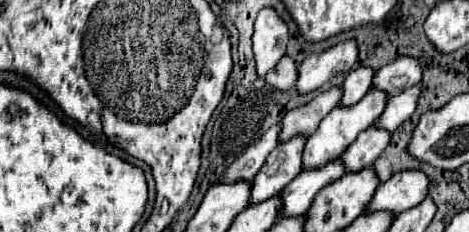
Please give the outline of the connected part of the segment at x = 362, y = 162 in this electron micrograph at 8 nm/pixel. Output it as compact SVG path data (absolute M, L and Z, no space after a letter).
M368 127L358 135L358 139L344 151L342 163L346 171L362 171L370 167L376 157L390 145L390 133L378 127Z

